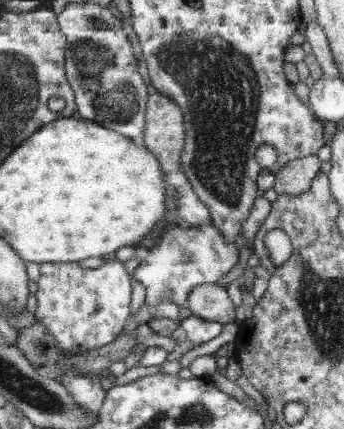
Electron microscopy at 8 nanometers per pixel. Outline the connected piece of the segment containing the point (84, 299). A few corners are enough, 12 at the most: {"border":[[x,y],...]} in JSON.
{"border":[[43,263],[34,314],[60,356],[117,340],[131,278]]}

